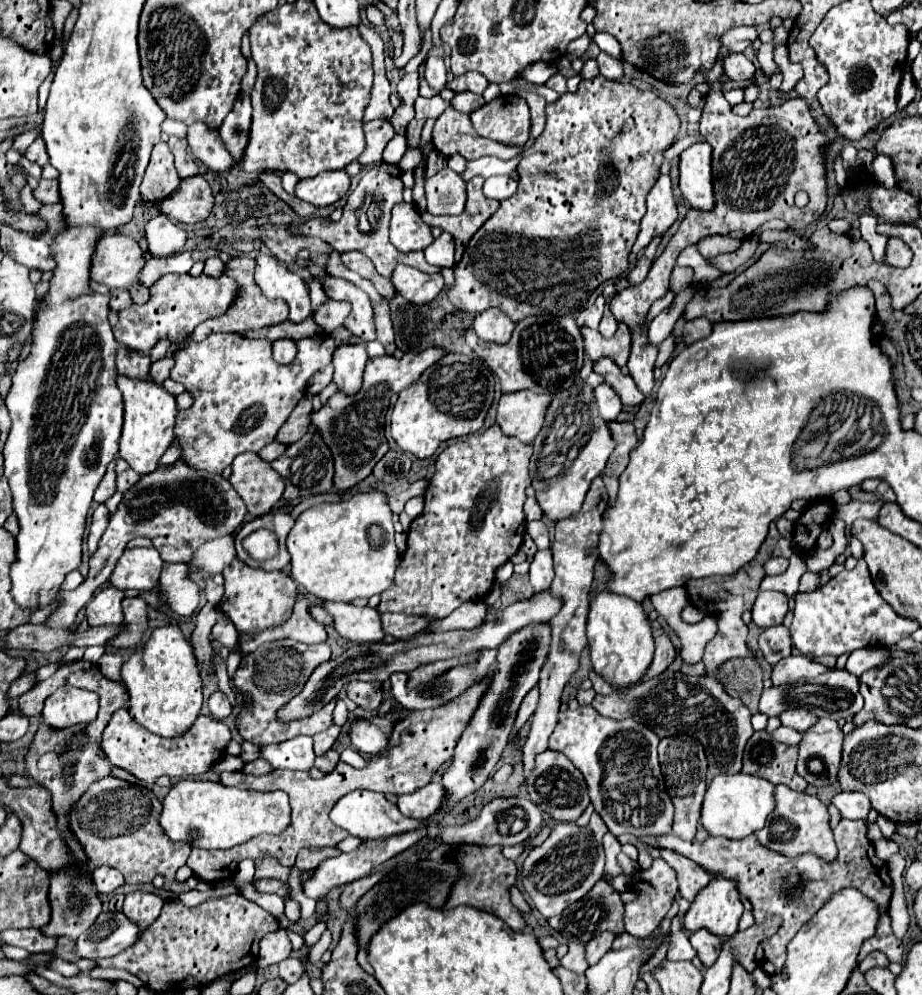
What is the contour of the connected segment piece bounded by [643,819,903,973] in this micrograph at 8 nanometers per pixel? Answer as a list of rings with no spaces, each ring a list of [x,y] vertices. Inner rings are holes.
[[[841,819],[839,825],[833,829],[835,841],[837,841],[837,859],[825,861],[819,855],[803,853],[799,857],[787,857],[779,851],[773,851],[757,841],[755,835],[747,835],[739,841],[725,839],[725,837],[707,837],[703,843],[695,841],[681,841],[675,835],[661,835],[661,837],[643,837],[645,843],[653,847],[667,847],[673,849],[693,861],[697,861],[701,867],[709,869],[713,875],[725,875],[729,879],[739,879],[739,891],[745,895],[753,905],[753,917],[757,923],[763,923],[767,917],[779,917],[781,927],[775,935],[765,937],[757,947],[757,965],[767,973],[781,971],[785,963],[785,947],[795,937],[795,933],[805,925],[837,891],[845,887],[857,887],[863,895],[867,895],[871,901],[877,903],[881,915],[877,923],[877,931],[871,939],[865,939],[859,961],[869,955],[871,951],[883,951],[891,961],[903,963],[903,949],[901,941],[893,935],[889,925],[889,899],[893,893],[893,881],[889,877],[887,863],[881,861],[875,855],[873,843],[867,839],[869,821],[867,819]],[[791,867],[791,871],[787,871]],[[761,949],[761,955],[759,955]]]

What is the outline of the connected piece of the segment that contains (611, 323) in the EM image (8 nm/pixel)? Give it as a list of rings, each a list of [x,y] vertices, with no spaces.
[[[613,315],[603,317],[603,319],[601,319],[601,325],[599,325],[599,333],[601,333],[603,337],[613,337],[615,331],[617,331],[617,321],[615,321],[615,317],[613,317]]]

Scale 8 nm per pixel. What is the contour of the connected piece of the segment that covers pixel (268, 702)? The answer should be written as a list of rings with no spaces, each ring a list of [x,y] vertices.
[[[291,639],[265,643],[255,653],[243,655],[241,665],[239,665],[239,669],[233,677],[233,683],[239,691],[245,691],[253,697],[253,707],[251,709],[243,707],[239,717],[237,717],[237,727],[239,727],[241,737],[245,741],[251,741],[251,743],[281,743],[281,741],[297,737],[297,735],[317,735],[317,733],[325,731],[327,727],[331,727],[333,725],[331,713],[335,708],[336,699],[311,715],[309,719],[279,723],[277,717],[275,717],[277,709],[283,703],[287,703],[293,695],[297,695],[297,691],[301,691],[301,685],[305,685],[305,681],[309,679],[313,669],[319,663],[329,661],[329,657],[331,657],[331,647],[327,643],[309,647],[309,645],[291,641]]]

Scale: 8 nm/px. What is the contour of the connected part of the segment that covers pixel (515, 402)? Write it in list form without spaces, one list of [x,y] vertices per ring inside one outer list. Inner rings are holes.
[[[533,391],[505,393],[499,399],[497,425],[505,435],[531,443],[545,423],[547,409],[555,395],[537,395]]]

